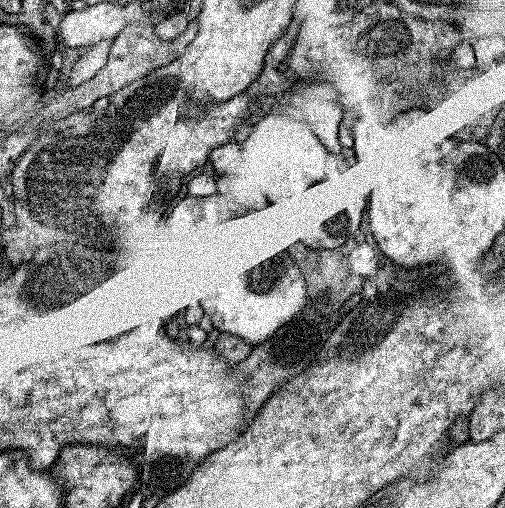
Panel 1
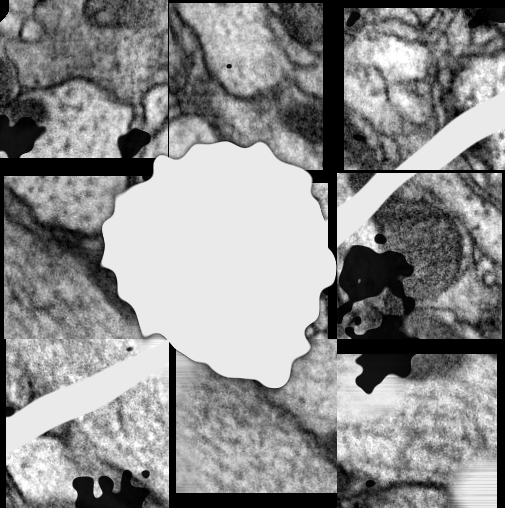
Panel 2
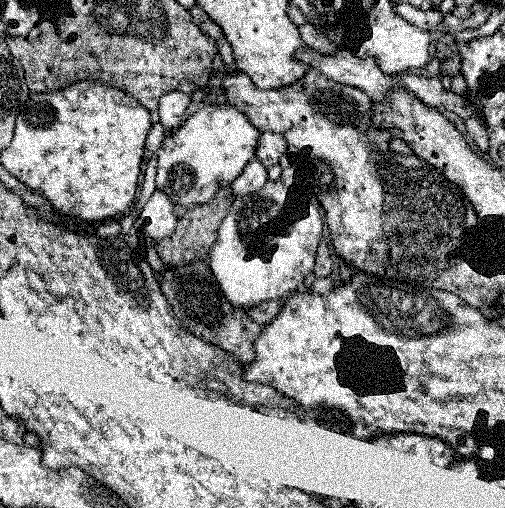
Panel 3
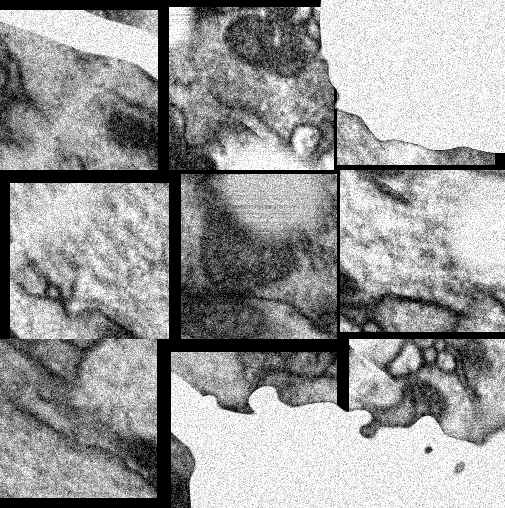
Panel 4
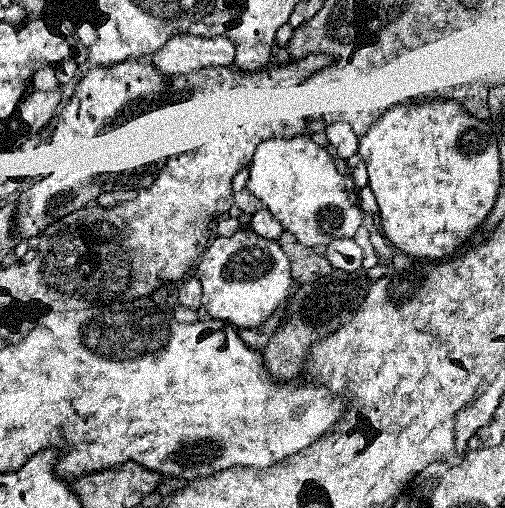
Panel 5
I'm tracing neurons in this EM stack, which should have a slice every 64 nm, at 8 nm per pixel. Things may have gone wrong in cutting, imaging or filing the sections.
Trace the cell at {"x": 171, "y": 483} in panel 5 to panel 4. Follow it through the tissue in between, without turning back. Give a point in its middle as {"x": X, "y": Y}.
{"x": 358, "y": 316}

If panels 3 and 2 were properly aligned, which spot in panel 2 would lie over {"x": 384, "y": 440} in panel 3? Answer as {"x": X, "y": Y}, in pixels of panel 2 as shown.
{"x": 377, "y": 492}

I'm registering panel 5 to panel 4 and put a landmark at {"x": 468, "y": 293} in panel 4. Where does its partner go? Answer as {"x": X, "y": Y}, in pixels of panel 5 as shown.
{"x": 51, "y": 457}

